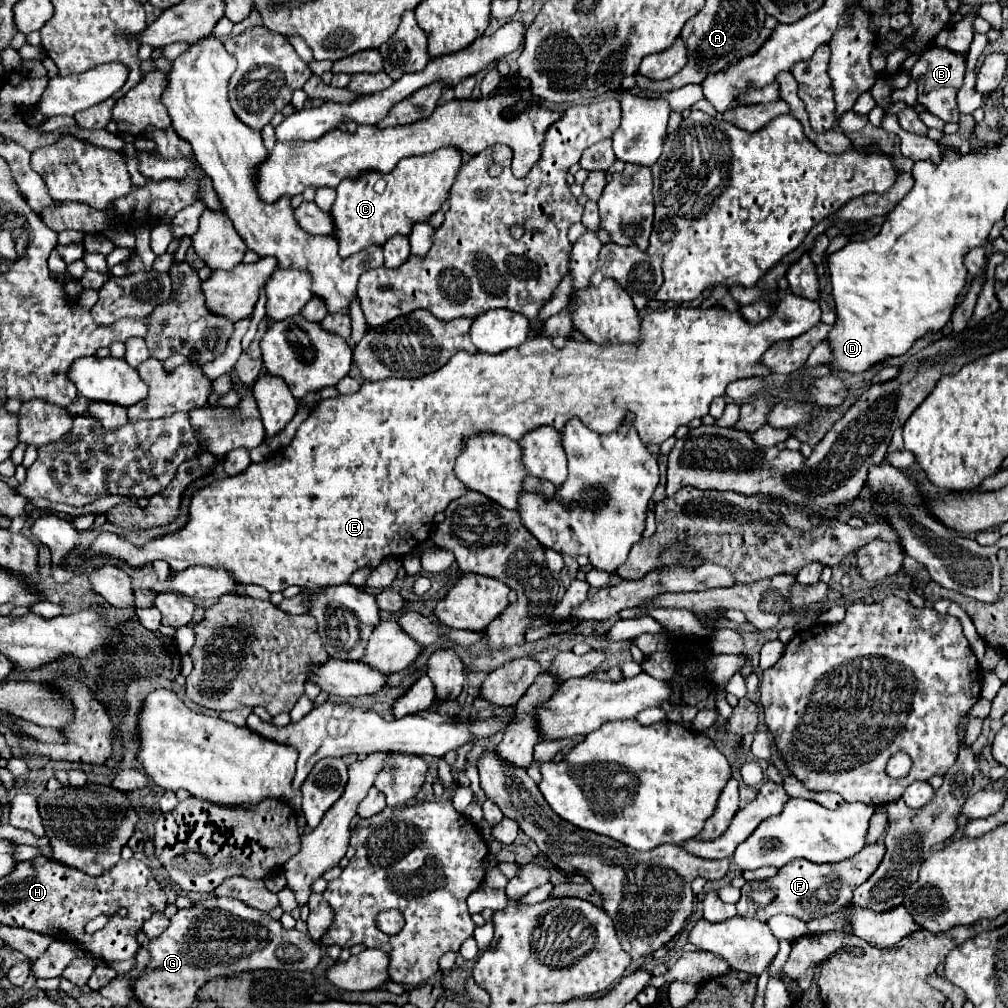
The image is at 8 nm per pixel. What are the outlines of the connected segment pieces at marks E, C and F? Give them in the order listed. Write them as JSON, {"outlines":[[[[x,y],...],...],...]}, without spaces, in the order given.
{"outlines":[[[[786,294],[784,298],[780,298],[776,302],[776,310],[760,324],[748,324],[744,320],[744,316],[740,312],[728,312],[726,308],[668,308],[668,310],[656,310],[644,316],[642,320],[642,342],[640,346],[630,346],[630,344],[612,344],[612,346],[596,346],[594,342],[576,342],[576,340],[568,340],[566,346],[562,350],[552,346],[552,338],[544,338],[544,336],[532,336],[528,338],[524,344],[514,346],[506,352],[500,354],[484,354],[484,352],[476,352],[476,354],[468,354],[468,352],[458,352],[454,354],[454,358],[442,366],[440,370],[422,376],[422,378],[386,378],[380,382],[362,382],[362,388],[352,394],[352,396],[336,396],[330,400],[320,400],[318,408],[300,424],[294,442],[286,448],[282,448],[280,452],[276,452],[272,458],[268,458],[266,462],[260,464],[252,464],[244,474],[240,476],[228,476],[224,480],[216,480],[214,484],[210,484],[208,488],[202,488],[194,494],[192,504],[190,504],[190,522],[174,532],[174,534],[166,534],[162,538],[150,540],[146,546],[136,548],[130,542],[126,542],[124,538],[116,536],[116,534],[100,534],[98,540],[92,544],[90,554],[110,554],[116,556],[118,560],[124,560],[130,566],[142,566],[154,560],[164,560],[170,564],[172,570],[184,570],[188,566],[224,566],[228,568],[240,582],[244,584],[258,584],[264,586],[268,592],[282,592],[288,586],[300,586],[300,588],[312,588],[312,586],[328,586],[328,584],[344,584],[352,572],[360,570],[360,568],[370,568],[374,570],[384,558],[388,556],[402,556],[412,552],[418,542],[422,544],[424,540],[428,540],[428,532],[432,528],[432,520],[434,514],[444,512],[448,508],[448,504],[456,498],[460,498],[462,494],[466,494],[466,486],[456,478],[454,474],[454,464],[456,458],[460,454],[460,450],[464,448],[464,442],[468,436],[472,436],[474,432],[494,432],[494,434],[504,434],[512,440],[524,438],[524,434],[540,428],[540,426],[552,426],[558,432],[562,432],[566,420],[570,418],[578,418],[584,426],[588,426],[590,430],[594,430],[596,434],[610,434],[614,432],[622,422],[624,416],[628,412],[634,414],[634,426],[638,430],[638,434],[642,434],[642,442],[644,446],[648,444],[662,444],[666,438],[670,438],[678,426],[688,424],[694,418],[702,418],[704,414],[708,414],[708,404],[712,402],[712,398],[724,396],[726,386],[734,380],[740,378],[768,378],[772,374],[770,368],[766,368],[762,364],[762,354],[772,348],[778,340],[790,340],[796,338],[800,334],[804,334],[806,330],[810,330],[812,326],[816,326],[820,322],[820,306],[814,300],[796,296],[796,294]]],[[[448,146],[448,148],[440,148],[432,154],[426,156],[416,156],[416,158],[404,158],[398,162],[396,170],[392,170],[390,174],[378,174],[378,172],[368,172],[362,174],[360,178],[354,180],[344,180],[338,184],[336,188],[336,200],[332,204],[332,222],[336,226],[336,234],[332,234],[338,240],[338,254],[340,258],[350,258],[352,254],[378,244],[384,246],[388,242],[388,238],[400,234],[400,236],[408,236],[412,232],[412,226],[418,222],[428,222],[432,218],[432,214],[436,214],[442,204],[448,200],[448,192],[456,180],[458,168],[462,164],[462,156],[456,148]]],[[[870,844],[856,854],[856,858],[848,858],[836,864],[814,864],[806,860],[788,862],[782,866],[776,876],[768,880],[746,882],[742,888],[742,896],[736,902],[740,916],[750,916],[762,922],[768,922],[774,914],[792,914],[804,922],[816,920],[824,914],[836,912],[852,900],[854,890],[870,878],[870,874],[878,868],[884,856],[884,844]]]]}

